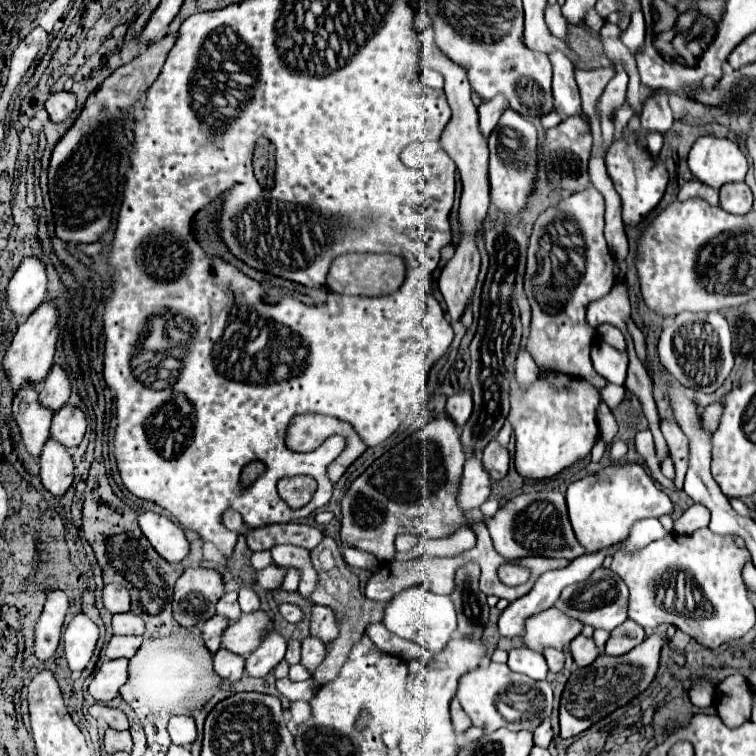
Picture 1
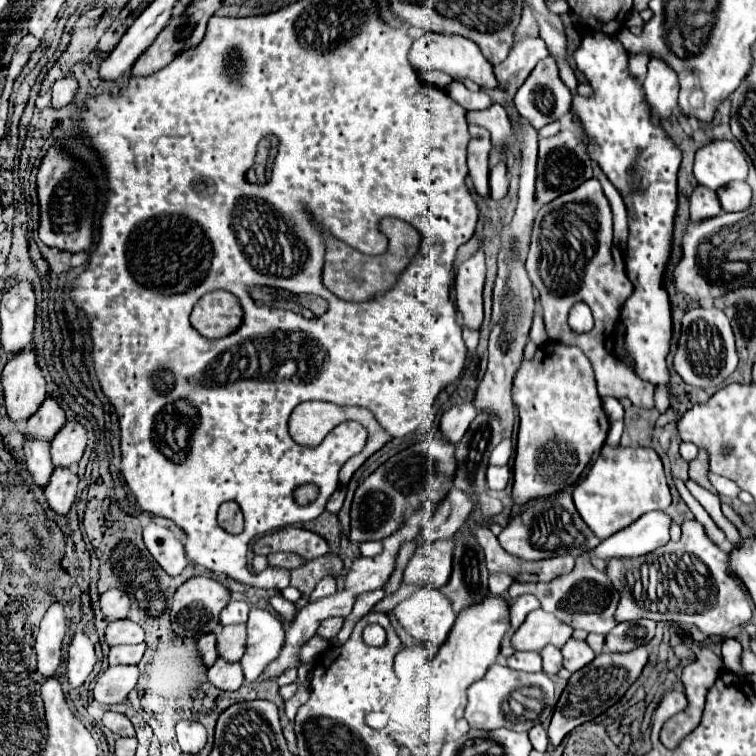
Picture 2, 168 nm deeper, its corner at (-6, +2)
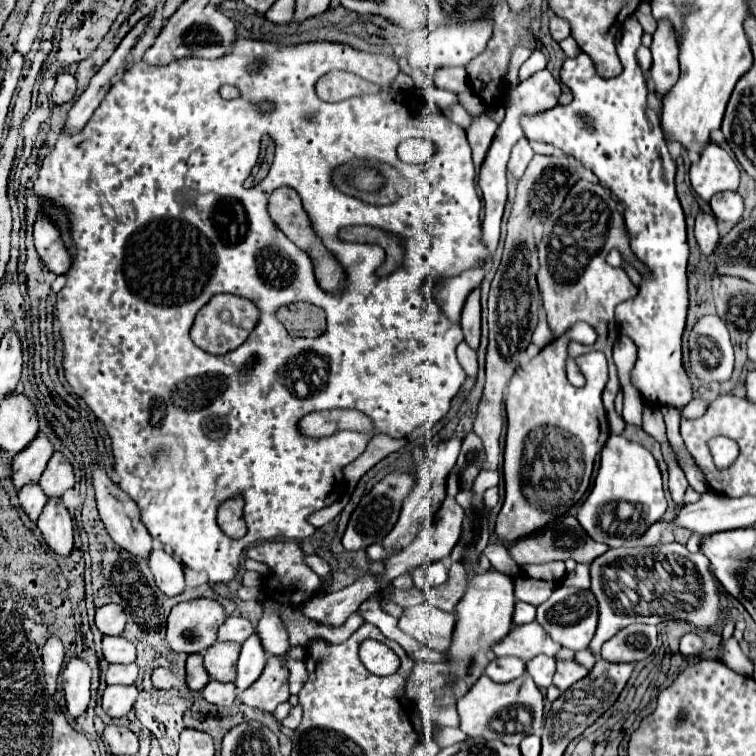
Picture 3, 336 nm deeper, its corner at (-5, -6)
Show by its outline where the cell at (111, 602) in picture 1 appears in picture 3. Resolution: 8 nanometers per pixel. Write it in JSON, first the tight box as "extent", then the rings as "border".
{"extent":[95,604,127,636],"border":[[[105,604],[95,612],[95,626],[101,630],[101,634],[119,636],[125,628],[125,622],[127,614],[119,604]]]}

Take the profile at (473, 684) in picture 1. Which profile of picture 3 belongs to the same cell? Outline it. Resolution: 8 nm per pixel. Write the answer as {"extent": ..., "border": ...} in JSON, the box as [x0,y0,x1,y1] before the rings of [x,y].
{"extent":[457,674,543,740],"border":[[[485,674],[469,688],[469,692],[457,700],[457,712],[459,712],[459,718],[461,718],[461,730],[469,736],[469,738],[485,738],[485,740],[495,740],[495,738],[501,738],[501,734],[497,734],[493,728],[491,728],[491,720],[499,716],[501,710],[505,710],[507,706],[513,706],[513,704],[523,704],[527,708],[531,708],[531,714],[535,718],[535,724],[533,724],[533,730],[537,730],[541,726],[541,718],[543,718],[543,694],[539,692],[537,684],[533,684],[533,678],[531,676],[521,676],[513,682],[493,682],[489,680]]]}

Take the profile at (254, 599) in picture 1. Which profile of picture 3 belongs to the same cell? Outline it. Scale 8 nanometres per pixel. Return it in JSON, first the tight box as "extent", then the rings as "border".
{"extent":[235,632,267,692],"border":[[[255,632],[241,646],[241,656],[237,662],[237,680],[235,680],[235,686],[239,692],[247,690],[261,676],[265,662],[267,662],[265,650],[261,648],[261,638]]]}

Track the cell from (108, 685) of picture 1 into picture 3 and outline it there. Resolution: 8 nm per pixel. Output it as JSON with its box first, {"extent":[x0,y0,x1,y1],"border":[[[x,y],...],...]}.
{"extent":[101,684,139,718],"border":[[[123,684],[107,686],[103,690],[103,696],[101,696],[101,706],[109,716],[121,718],[133,708],[137,694],[139,694],[139,690],[135,684],[131,684],[131,686],[123,686]]]}

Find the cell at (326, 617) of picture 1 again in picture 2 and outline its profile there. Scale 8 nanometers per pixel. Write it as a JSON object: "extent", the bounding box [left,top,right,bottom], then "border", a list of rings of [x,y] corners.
{"extent":[310,576,336,600],"border":[[[324,576],[324,578],[316,584],[314,592],[310,594],[310,600],[318,600],[318,598],[322,598],[322,596],[330,596],[330,592],[336,592],[336,580],[334,580],[334,576]]]}

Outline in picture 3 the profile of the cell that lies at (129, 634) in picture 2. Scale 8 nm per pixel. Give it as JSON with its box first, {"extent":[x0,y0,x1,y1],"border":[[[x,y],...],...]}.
{"extent":[103,636,137,664],"border":[[[103,636],[103,656],[109,664],[129,664],[137,658],[137,648],[133,642],[125,640],[125,636]]]}

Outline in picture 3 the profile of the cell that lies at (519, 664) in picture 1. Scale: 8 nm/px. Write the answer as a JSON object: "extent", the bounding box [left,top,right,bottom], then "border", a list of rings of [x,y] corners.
{"extent":[485,656,525,682],"border":[[[513,656],[509,658],[497,658],[487,664],[485,674],[495,682],[511,682],[525,674],[525,662],[517,660]]]}

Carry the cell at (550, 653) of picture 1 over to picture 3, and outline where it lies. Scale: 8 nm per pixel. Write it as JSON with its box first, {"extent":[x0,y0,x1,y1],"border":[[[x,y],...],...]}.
{"extent":[527,656,555,688],"border":[[[535,656],[533,660],[527,662],[527,674],[535,680],[535,684],[539,688],[549,688],[551,680],[553,680],[553,672],[555,672],[555,658],[551,656]]]}

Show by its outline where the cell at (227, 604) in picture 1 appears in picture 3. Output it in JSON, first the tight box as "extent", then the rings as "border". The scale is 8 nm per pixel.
{"extent":[219,614,255,644],"border":[[[235,614],[235,616],[229,616],[225,622],[223,622],[223,626],[219,628],[219,642],[229,642],[229,640],[233,640],[233,642],[239,642],[239,644],[243,644],[251,634],[255,632],[255,628],[251,626],[251,622],[247,620],[247,618],[243,618],[243,616],[239,616],[239,614]]]}

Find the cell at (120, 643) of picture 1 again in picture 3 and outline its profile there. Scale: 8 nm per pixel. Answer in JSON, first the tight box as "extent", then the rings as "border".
{"extent":[105,664,137,684],"border":[[[111,664],[105,682],[107,684],[133,684],[137,680],[137,664]]]}

